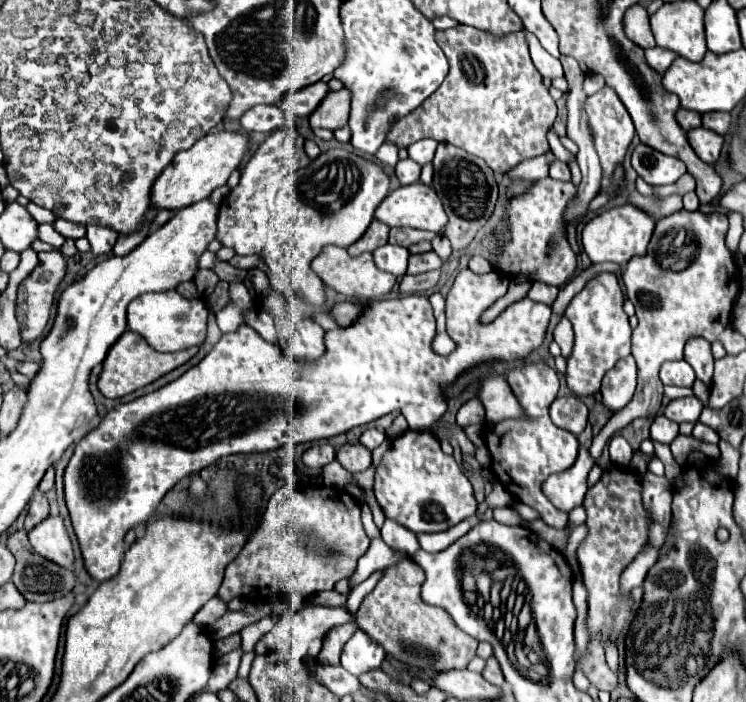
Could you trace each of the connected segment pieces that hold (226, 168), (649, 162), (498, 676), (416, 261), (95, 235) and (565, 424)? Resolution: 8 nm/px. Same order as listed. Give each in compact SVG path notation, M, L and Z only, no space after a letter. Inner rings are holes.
M214 132L200 138L190 150L178 152L174 160L162 170L152 184L152 208L158 210L180 210L198 200L204 200L212 190L226 184L228 176L240 166L242 156L248 152L248 138L240 132Z
M638 144L634 148L634 152L632 152L632 168L650 186L652 184L672 184L686 172L682 160L666 156L662 152L656 152L654 148L650 148L646 144Z
M490 656L488 660L486 660L486 666L484 666L484 670L482 670L482 676L488 680L488 682L492 682L492 684L498 684L498 686L504 686L506 682L504 682L504 676L502 676L502 672L500 672L500 666L496 664L496 658L494 656Z
M426 252L426 254L416 254L410 256L408 260L408 274L422 274L430 272L442 266L442 260L436 256L436 252Z
M88 224L88 226L86 226L86 238L88 238L90 246L92 246L92 254L94 254L94 256L100 256L100 254L112 252L112 246L116 244L118 232L112 230L112 228Z
M576 396L556 398L550 406L550 418L556 426L570 430L572 434L580 434L588 422L588 408Z

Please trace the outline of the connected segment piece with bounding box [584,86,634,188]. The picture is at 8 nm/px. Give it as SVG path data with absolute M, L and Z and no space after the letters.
M604 86L602 90L598 90L596 94L588 96L586 98L586 114L588 114L588 120L590 120L590 128L594 132L594 146L596 146L596 152L600 156L600 164L602 164L602 170L604 170L604 178L602 178L602 188L610 186L610 180L612 180L612 172L618 164L622 164L624 160L624 154L634 138L634 124L630 120L630 114L626 112L624 104L620 102L618 94L610 88L610 86Z

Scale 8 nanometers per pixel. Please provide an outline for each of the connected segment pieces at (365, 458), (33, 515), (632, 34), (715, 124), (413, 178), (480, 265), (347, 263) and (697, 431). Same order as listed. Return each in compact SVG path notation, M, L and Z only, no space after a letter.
M344 444L336 450L336 460L350 472L362 472L372 464L372 454L362 444Z
M36 490L36 492L34 492L34 496L32 496L32 500L30 500L28 514L26 514L26 522L24 522L26 532L28 532L28 530L32 530L36 524L40 524L48 514L50 514L48 500L46 500L46 496L44 496L40 490Z
M634 4L632 8L628 8L626 16L624 16L624 34L640 48L652 48L656 44L652 32L650 32L650 16L646 12L646 8Z
M728 112L702 114L702 126L708 130L714 130L716 134L726 134L730 128L730 114Z
M412 158L398 160L396 176L398 176L400 184L414 184L420 178L420 164L416 164Z
M472 256L470 262L468 262L468 268L472 272L476 272L476 274L486 274L486 272L492 270L492 264L486 258L482 258L482 256Z
M326 246L326 248L322 248L322 252L312 262L312 270L322 278L322 282L326 286L334 288L338 294L344 294L350 300L360 300L360 302L378 300L378 298L386 296L392 290L392 286L396 284L396 276L376 268L374 258L372 258L370 252L364 252L360 256L350 256L340 246Z
M696 422L692 436L698 438L698 440L704 440L704 442L714 442L714 444L718 444L718 440L720 440L718 434L716 434L710 426L706 426L706 424L702 424L702 422Z

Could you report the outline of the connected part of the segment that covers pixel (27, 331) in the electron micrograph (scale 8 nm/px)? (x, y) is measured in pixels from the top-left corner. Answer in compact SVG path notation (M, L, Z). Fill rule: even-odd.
M58 250L42 252L42 254L38 254L38 258L40 258L38 266L24 280L24 284L20 286L20 292L18 292L18 316L20 316L20 328L22 328L22 340L24 342L32 342L34 338L38 338L42 334L42 330L48 322L48 316L50 316L54 292L66 274L66 260L64 260L64 256L60 256Z

